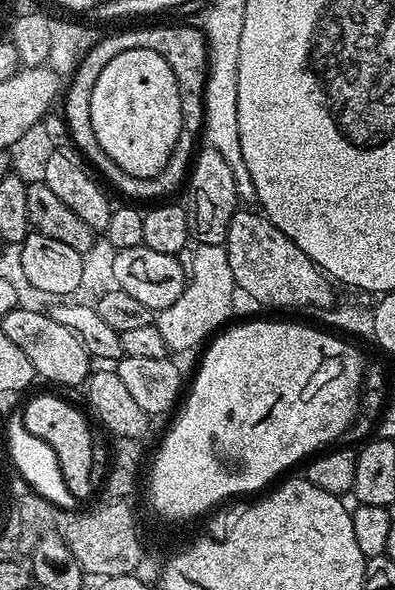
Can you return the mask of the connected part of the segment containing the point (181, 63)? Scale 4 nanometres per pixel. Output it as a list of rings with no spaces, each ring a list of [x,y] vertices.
[[[138,24],[135,30],[118,30],[115,34],[107,33],[92,49],[77,59],[74,71],[69,75],[70,87],[65,87],[66,103],[63,104],[61,113],[64,115],[66,123],[66,133],[70,135],[70,141],[75,150],[82,155],[83,159],[96,171],[97,177],[111,191],[123,194],[123,199],[133,200],[135,203],[153,203],[155,200],[166,200],[178,189],[183,189],[188,178],[188,158],[185,153],[175,153],[173,158],[164,164],[164,168],[156,176],[151,178],[141,178],[140,176],[128,176],[114,160],[100,148],[100,140],[96,140],[96,132],[92,132],[92,112],[90,111],[90,101],[92,100],[92,87],[90,82],[96,82],[96,76],[104,72],[104,67],[112,56],[120,56],[120,52],[131,50],[132,48],[148,48],[160,52],[164,60],[168,60],[168,68],[176,68],[180,76],[198,76],[200,72],[206,72],[208,65],[208,55],[206,53],[206,36],[197,25],[194,26],[146,26],[150,24]]]

